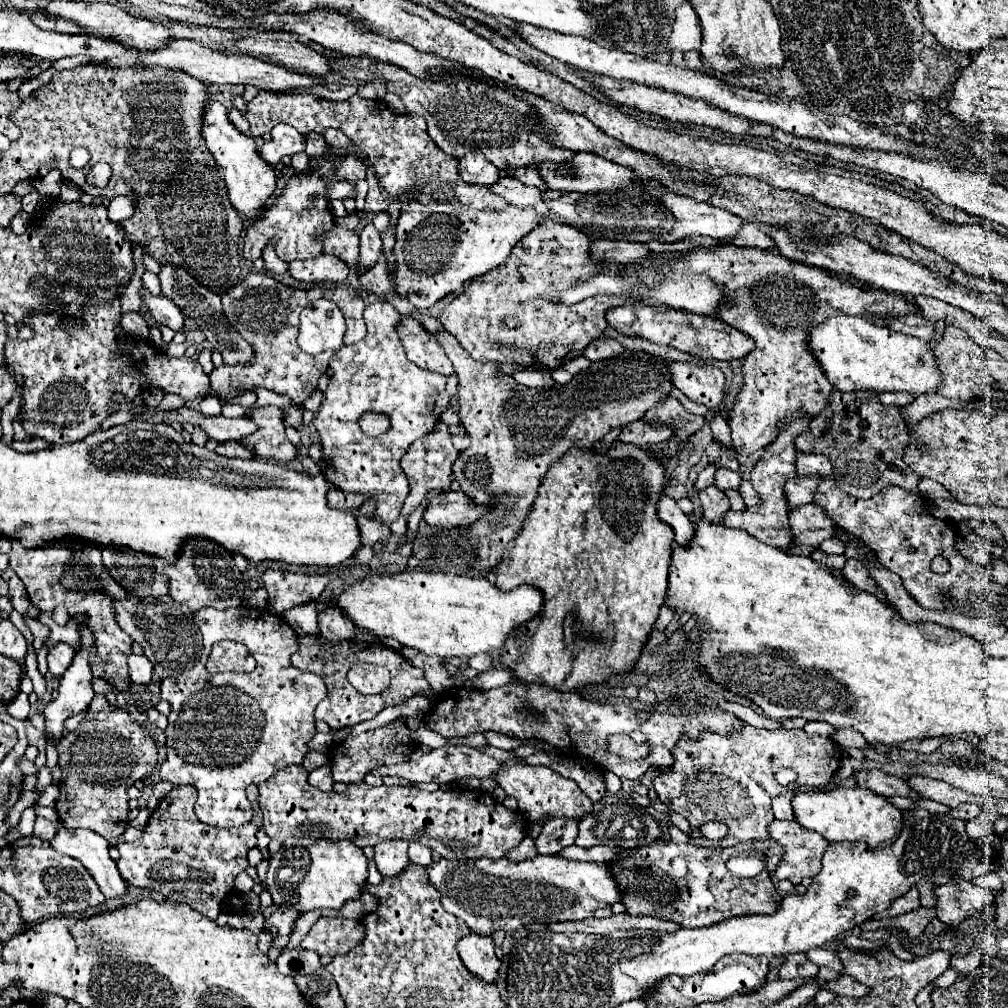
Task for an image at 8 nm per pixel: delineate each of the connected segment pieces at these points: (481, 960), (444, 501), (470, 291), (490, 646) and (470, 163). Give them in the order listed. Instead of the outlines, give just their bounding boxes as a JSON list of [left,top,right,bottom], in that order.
[[457,932,499,982],[423,490,495,528],[439,218,631,370],[337,570,543,658],[459,152,501,186]]

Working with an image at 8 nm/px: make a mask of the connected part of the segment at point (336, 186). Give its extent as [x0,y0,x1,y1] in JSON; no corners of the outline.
[327,182,355,201]

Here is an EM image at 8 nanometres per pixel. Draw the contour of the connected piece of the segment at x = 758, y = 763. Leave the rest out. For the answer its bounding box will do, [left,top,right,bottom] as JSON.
[653,722,841,846]

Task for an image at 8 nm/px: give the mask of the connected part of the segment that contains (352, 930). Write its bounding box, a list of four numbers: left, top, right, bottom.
[301,916,363,956]

